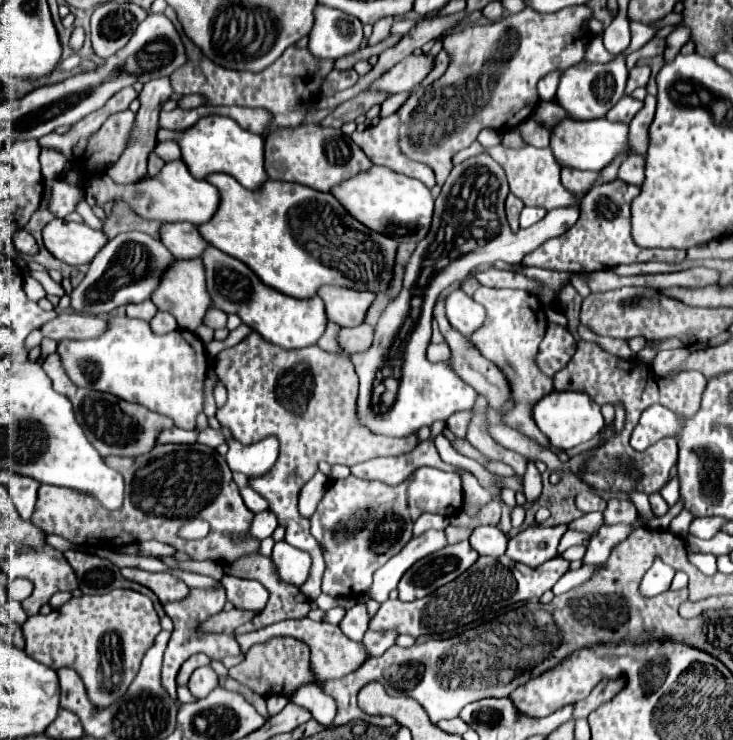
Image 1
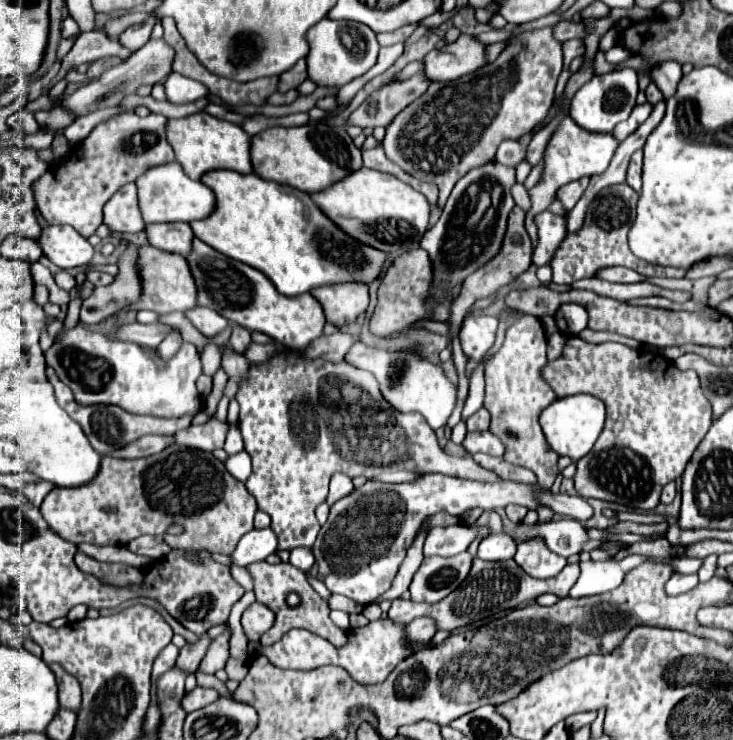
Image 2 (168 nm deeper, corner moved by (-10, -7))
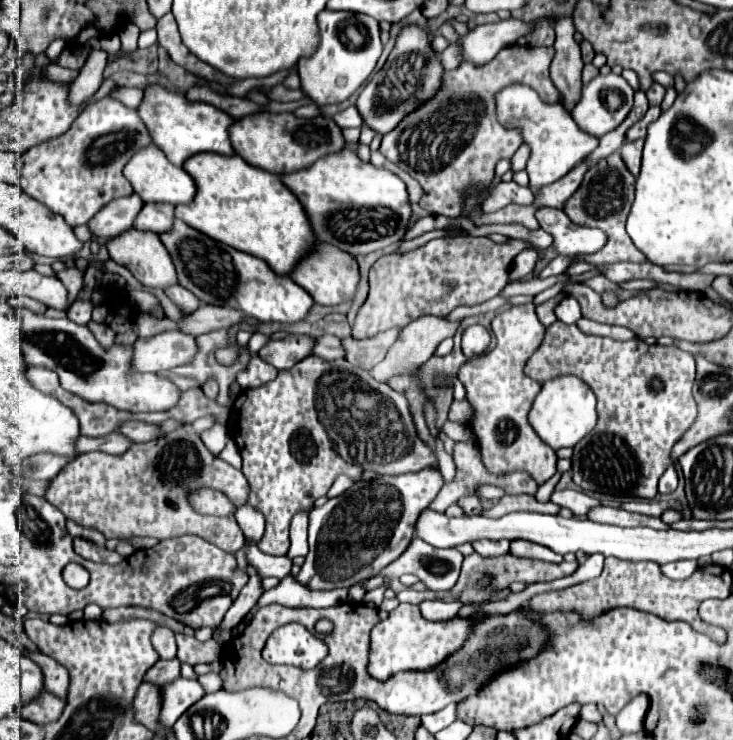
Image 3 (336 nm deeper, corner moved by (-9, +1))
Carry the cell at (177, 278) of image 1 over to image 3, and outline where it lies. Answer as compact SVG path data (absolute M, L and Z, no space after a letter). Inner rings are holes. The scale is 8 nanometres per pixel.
M130 228L130 232L122 232L122 236L114 236L112 240L108 240L106 250L116 264L124 264L132 272L132 276L138 282L142 282L144 286L166 288L166 286L178 282L170 254L164 248L164 244L160 242L158 234L154 234L154 232L138 232L136 228Z

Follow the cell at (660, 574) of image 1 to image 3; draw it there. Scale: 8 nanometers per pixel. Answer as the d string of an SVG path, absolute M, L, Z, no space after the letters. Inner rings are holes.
M680 560L680 562L670 562L660 566L662 574L668 576L670 580L686 580L692 576L692 572L698 568L698 564L694 560Z

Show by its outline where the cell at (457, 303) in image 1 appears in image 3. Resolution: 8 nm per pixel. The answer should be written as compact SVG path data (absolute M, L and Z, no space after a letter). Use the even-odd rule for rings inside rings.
M474 324L470 328L464 330L464 336L462 336L462 352L466 358L474 358L474 356L480 356L486 352L490 344L490 330L480 326L480 324Z

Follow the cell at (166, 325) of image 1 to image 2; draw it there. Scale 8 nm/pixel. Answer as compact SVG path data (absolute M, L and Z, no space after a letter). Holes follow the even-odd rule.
M171 330L165 336L165 340L159 344L159 354L163 358L171 358L179 350L179 346L181 346L181 334L179 334L179 330Z

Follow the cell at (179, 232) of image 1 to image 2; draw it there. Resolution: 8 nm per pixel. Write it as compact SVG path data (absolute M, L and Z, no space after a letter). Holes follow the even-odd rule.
M149 224L145 226L147 236L149 236L149 244L163 250L163 252L171 252L171 254L179 254L179 256L189 256L191 248L193 248L193 230L189 224Z

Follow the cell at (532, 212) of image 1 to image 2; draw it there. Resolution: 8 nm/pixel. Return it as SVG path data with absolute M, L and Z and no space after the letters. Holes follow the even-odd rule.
M545 210L539 216L535 216L535 226L537 226L539 240L537 240L537 246L533 250L533 264L543 266L549 262L549 258L557 250L559 242L567 234L565 216L557 216L557 214L551 214Z

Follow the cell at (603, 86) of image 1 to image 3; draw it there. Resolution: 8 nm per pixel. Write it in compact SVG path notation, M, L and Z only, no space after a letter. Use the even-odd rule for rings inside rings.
M612 72L606 74L606 76L600 74L590 84L584 86L582 98L576 104L576 108L572 110L574 122L584 132L600 138L600 136L604 136L606 132L612 132L614 128L618 128L624 122L624 118L628 116L628 112L632 108L632 96L634 96L634 90L628 86L628 82L622 76L616 76Z

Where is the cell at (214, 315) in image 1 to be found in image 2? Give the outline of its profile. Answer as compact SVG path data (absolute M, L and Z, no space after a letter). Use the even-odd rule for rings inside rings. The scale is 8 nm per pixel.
M193 308L189 312L185 312L185 316L193 322L193 326L207 338L217 336L219 332L223 332L229 326L229 320L219 316L219 312L211 310L211 308Z

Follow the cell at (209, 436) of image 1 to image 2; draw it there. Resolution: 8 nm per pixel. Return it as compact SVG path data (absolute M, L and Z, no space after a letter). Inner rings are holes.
M211 418L205 424L191 424L189 428L177 432L175 440L177 444L187 446L187 448L199 448L199 450L213 452L217 448L223 448L225 434L227 434L227 422L219 422Z

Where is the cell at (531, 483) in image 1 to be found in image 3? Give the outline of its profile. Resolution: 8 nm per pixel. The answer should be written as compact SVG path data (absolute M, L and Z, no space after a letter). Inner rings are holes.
M524 304L500 312L492 320L492 332L496 336L496 348L486 356L468 360L458 370L458 378L466 388L466 400L474 408L474 420L470 420L468 426L490 474L506 476L510 472L524 470L538 484L544 484L556 474L558 458L528 422L528 410L540 392L540 384L522 372L526 360L542 344L544 326L534 312L534 304Z

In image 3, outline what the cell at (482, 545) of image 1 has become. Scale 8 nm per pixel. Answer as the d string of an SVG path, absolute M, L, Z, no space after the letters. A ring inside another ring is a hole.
M476 540L472 548L480 556L502 556L508 552L508 540Z

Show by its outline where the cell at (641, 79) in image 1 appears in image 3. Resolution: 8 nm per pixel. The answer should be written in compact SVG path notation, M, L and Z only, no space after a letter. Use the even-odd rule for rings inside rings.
M652 84L652 86L650 86L650 90L646 92L650 106L660 106L660 102L662 102L664 94L666 94L666 88L664 88L664 86L660 86L660 84Z

